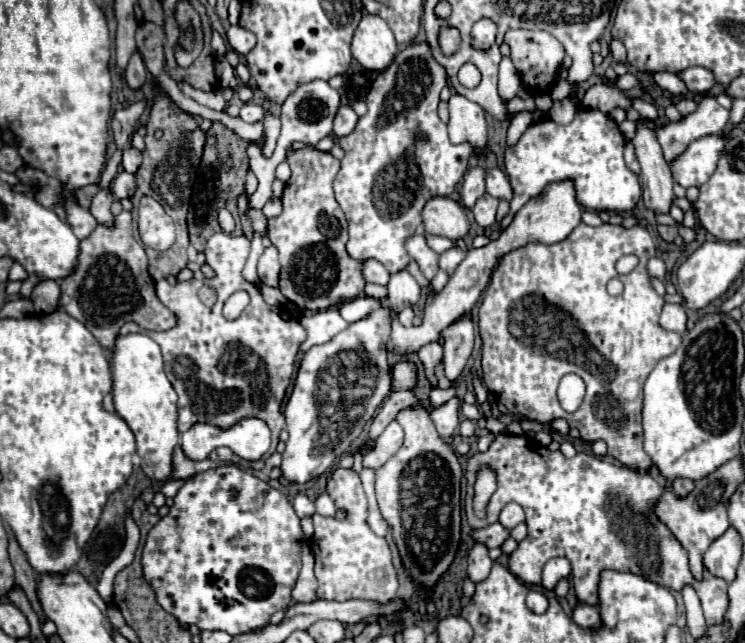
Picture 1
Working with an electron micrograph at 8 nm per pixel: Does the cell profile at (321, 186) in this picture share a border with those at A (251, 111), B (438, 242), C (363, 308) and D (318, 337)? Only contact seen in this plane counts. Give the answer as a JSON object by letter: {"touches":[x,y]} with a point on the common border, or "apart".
{"A":"apart","B":"apart","C":{"touches":[348,300]},"D":{"touches":[321,310]}}

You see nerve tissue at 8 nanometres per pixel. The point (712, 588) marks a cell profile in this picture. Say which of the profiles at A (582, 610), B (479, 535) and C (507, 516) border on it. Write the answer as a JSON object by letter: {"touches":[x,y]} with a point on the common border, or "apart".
{"A":{"touches":[587,604]},"B":{"touches":[486,525]},"C":{"touches":[519,505]}}

